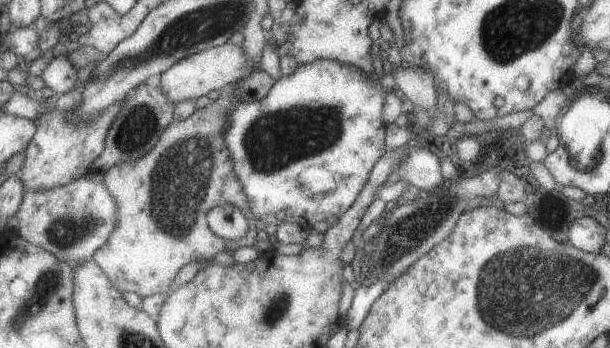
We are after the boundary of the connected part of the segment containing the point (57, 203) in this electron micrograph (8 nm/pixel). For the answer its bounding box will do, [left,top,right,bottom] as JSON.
[16,175,119,268]

